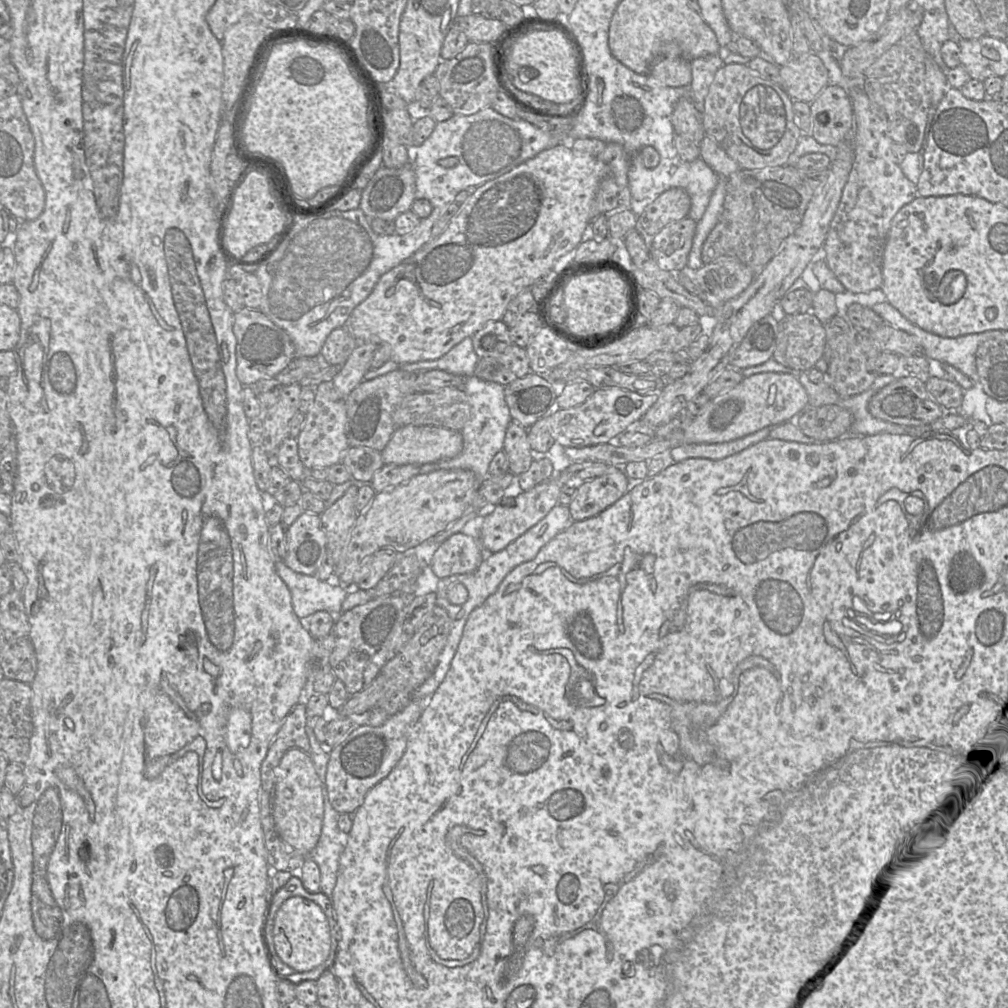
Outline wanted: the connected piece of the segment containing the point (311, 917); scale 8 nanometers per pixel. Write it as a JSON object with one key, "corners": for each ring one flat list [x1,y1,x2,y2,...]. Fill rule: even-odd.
{"corners":[[301,896,287,899,276,914,273,929,276,952,296,969,307,972,327,959,330,952,328,920,321,907,312,900]]}

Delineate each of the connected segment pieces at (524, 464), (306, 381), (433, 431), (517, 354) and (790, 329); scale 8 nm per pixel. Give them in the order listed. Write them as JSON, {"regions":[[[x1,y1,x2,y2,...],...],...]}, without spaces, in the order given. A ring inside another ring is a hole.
{"regions":[[[514,421,507,428,503,451,509,463,509,471,516,477,526,472,535,459,527,429]],[[321,354,316,356,296,356,276,376,283,386,297,383,302,387,317,387,330,382,342,366,329,364]],[[437,426,397,427,381,451,384,464,423,465,456,457,463,449,460,431]],[[513,344,499,355,480,358,474,375,506,386,529,372,530,363,525,348]],[[811,311,785,315,778,322,772,359,785,367,807,371,823,357,825,344,825,327]]]}

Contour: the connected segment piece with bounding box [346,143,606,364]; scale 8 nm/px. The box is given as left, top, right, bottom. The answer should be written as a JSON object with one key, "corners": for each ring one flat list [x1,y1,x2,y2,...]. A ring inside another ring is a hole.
{"corners":[[560,143,541,151,510,172,478,186,440,235,431,238,413,255,379,278,368,297,353,309,346,325,349,332,357,340,357,344,373,343,380,345,388,343,391,346,390,360,398,364,436,360,444,356,462,340,472,337,488,322,502,320,506,308,513,298,521,291,530,289,538,279,553,269,553,265,560,257,578,247,585,236,588,235,591,203,605,174,605,166,596,157,574,151,570,143]]}

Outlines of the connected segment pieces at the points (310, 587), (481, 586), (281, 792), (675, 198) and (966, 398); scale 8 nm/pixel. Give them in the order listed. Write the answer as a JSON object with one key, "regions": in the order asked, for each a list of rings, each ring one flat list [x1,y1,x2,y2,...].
{"regions":[[[284,561,275,563,275,570,290,590,292,607,299,619,317,611,326,611,332,616,343,613,342,603,350,589,332,586,314,575,296,573]],[[557,504,543,519,511,542,503,550,496,553,487,553,481,565,474,572,456,574,439,580,435,592,437,598,436,605,446,610,451,620,451,628,434,673,419,688,412,692,410,703,412,701,425,701,427,703,428,699,443,682,459,647,465,625,472,612,497,591,504,579,514,569,523,563,533,560,546,544,570,526,572,522,574,520,570,514,569,506]],[[299,748,288,750,276,767,273,819,276,830,284,842,301,855,310,855,319,841,323,817,323,785,309,753]],[[671,188,659,195,653,202,642,208,638,225,654,236,672,222,688,217,691,200,682,188]],[[974,384,968,390,963,389,963,401,958,410,958,414,965,417,968,422,962,427,954,430,934,430,934,433,951,433,953,437,959,438,963,443,967,443,966,435,968,431,973,429,975,421,982,421,988,427,992,425,992,421,986,410,986,401,988,395,984,392,980,384]]]}

